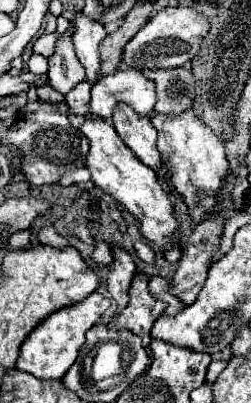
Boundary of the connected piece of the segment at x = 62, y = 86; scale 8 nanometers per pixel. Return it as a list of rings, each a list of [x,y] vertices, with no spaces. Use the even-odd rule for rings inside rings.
[[[73,23],[63,35],[59,35],[55,53],[49,57],[49,85],[61,93],[67,93],[69,89],[73,89],[73,85],[77,85],[77,81],[85,79],[85,69],[77,61],[71,35]]]

